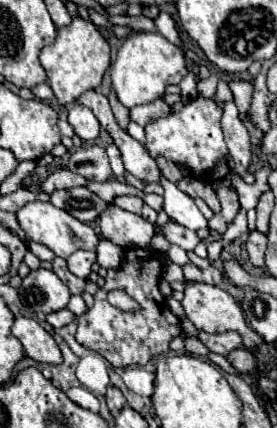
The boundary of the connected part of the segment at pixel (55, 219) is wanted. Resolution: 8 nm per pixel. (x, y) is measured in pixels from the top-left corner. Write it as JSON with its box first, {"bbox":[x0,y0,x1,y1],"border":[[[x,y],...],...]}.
{"bbox":[16,201,100,259],"border":[[[44,201],[28,203],[28,205],[24,205],[24,207],[16,213],[16,217],[18,217],[20,227],[26,231],[26,235],[28,235],[32,241],[46,245],[46,247],[52,249],[58,257],[64,257],[64,259],[66,259],[68,255],[72,255],[74,251],[78,251],[78,249],[96,251],[96,245],[98,245],[98,241],[100,241],[98,235],[96,235],[96,231],[94,231],[90,225],[78,221],[76,217],[72,217],[72,215],[66,213],[64,209],[54,207],[52,203],[44,203]]]}

